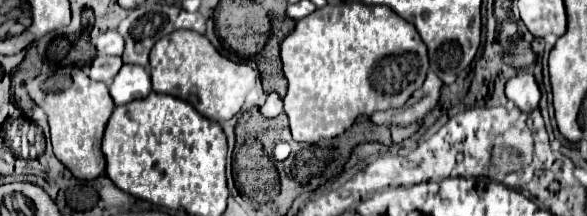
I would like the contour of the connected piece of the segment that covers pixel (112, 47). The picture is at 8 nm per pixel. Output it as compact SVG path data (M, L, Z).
M108 30L108 32L104 32L104 34L98 38L96 48L98 48L100 52L112 54L112 56L122 56L122 52L124 52L124 40L122 40L122 36L120 36L116 30Z

